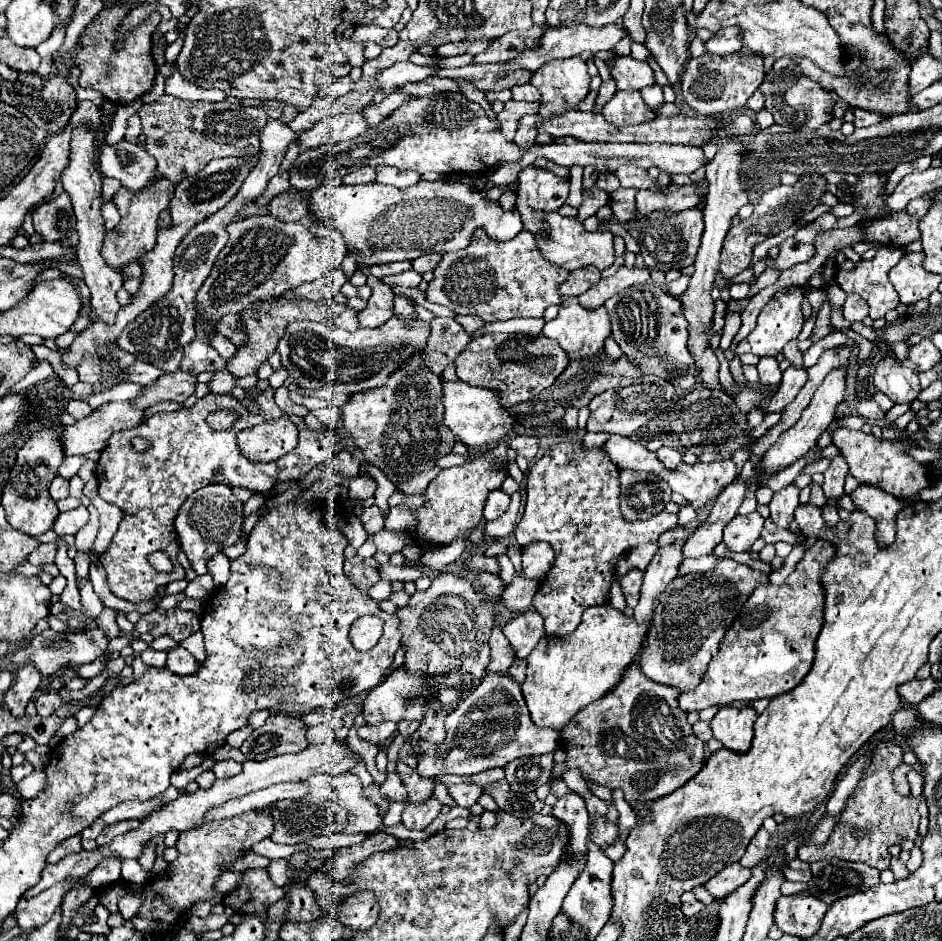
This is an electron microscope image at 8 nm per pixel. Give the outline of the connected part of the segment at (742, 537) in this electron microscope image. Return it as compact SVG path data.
M750 513L744 517L732 519L732 523L724 531L724 543L730 551L750 551L754 539L760 537L764 519L758 513Z

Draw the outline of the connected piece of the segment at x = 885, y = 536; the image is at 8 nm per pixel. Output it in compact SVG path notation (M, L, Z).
M862 485L850 495L854 507L876 521L876 529L880 529L880 545L882 549L890 547L896 539L896 517L902 511L904 501L896 501L892 495L886 495L880 487Z

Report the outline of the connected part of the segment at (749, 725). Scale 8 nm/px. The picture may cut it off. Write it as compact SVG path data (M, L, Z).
M722 707L710 721L714 739L718 739L726 749L734 753L746 753L754 739L756 717L758 715L752 707Z

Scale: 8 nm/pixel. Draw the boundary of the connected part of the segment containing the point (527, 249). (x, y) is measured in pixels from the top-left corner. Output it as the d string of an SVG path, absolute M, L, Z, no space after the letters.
M478 231L472 243L456 253L446 253L434 269L434 279L428 283L426 297L430 303L440 303L460 315L476 315L482 321L502 321L512 317L542 317L548 305L562 301L558 285L568 277L568 271L552 265L538 255L534 235L520 231L510 241L488 239Z

